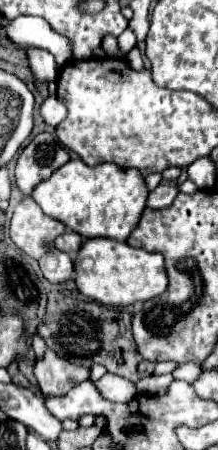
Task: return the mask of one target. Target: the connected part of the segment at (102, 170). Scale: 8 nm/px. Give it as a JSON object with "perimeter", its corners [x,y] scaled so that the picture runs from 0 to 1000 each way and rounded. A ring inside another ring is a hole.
{"perimeter":[[[344,353],[271,371],[243,393],[179,407],[151,420],[142,438],[206,478],[271,487],[298,504],[390,531],[509,527],[537,536],[573,536],[638,496],[638,482],[665,464],[674,429],[683,424],[665,416],[665,402],[647,384],[628,384],[628,376],[564,376],[528,362],[408,371],[372,353]]]}

